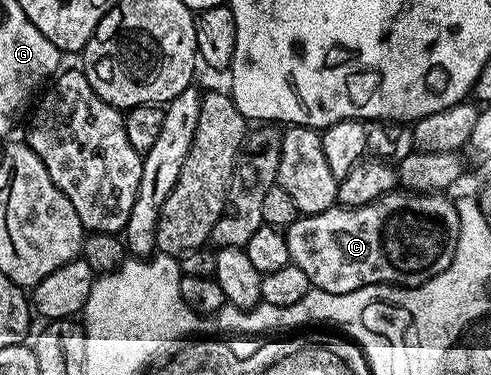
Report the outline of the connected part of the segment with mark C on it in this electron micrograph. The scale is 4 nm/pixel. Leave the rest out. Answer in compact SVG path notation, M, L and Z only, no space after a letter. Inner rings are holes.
M397 190L385 192L372 204L357 208L333 206L322 214L297 215L284 232L286 246L290 246L292 263L306 274L312 288L341 296L371 284L391 284L401 288L417 288L430 278L442 274L450 266L458 246L460 223L456 205L439 191L418 192Z

